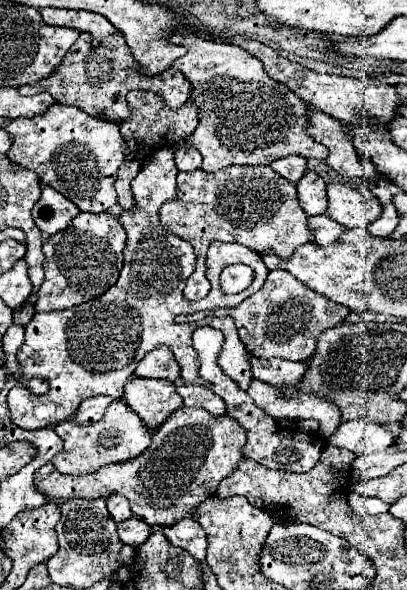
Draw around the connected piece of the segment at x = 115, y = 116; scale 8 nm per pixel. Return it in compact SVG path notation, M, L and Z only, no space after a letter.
M80 33L76 43L64 55L62 65L50 77L46 77L34 85L20 87L20 93L22 95L36 95L36 93L46 91L58 103L74 105L96 119L120 123L132 115L132 107L126 101L126 95L132 89L146 89L152 93L160 93L162 103L168 109L180 109L190 97L190 83L182 77L182 73L178 69L170 67L158 75L144 75L142 67L134 61L122 35L108 37L104 45L100 45L98 49L92 49L88 33Z

